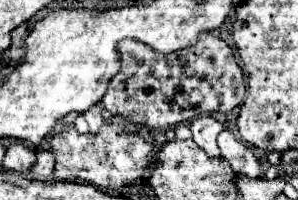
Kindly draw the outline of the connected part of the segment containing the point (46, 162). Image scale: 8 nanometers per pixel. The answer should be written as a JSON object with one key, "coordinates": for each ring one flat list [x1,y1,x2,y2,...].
{"coordinates":[[41,150,37,154,37,164,27,172,27,176,35,180,47,180,53,174,53,166,55,166,55,156,49,150]]}

